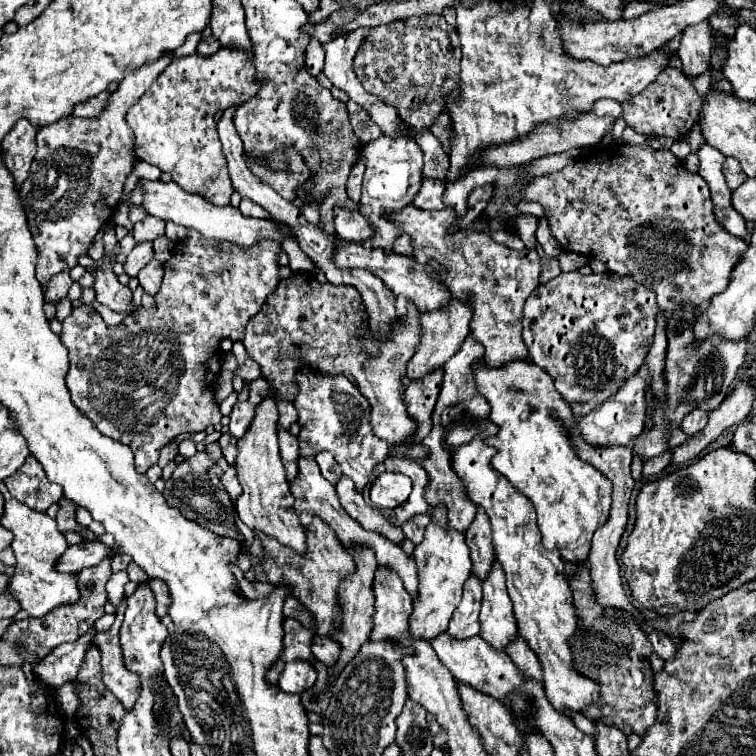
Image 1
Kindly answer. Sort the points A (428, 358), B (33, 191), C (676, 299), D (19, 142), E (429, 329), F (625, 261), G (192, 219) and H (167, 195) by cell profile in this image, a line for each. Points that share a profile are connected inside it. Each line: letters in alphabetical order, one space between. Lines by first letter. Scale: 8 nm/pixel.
A E
B
C F
D
G H

